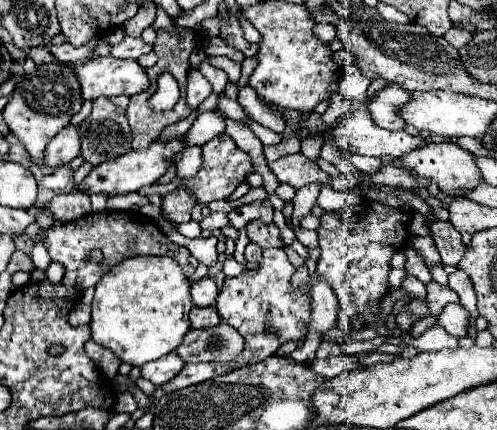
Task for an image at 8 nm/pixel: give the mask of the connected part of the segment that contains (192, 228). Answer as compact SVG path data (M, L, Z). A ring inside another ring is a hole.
M189 221L188 223L182 223L177 225L178 231L188 238L198 238L201 236L200 223L197 221Z

